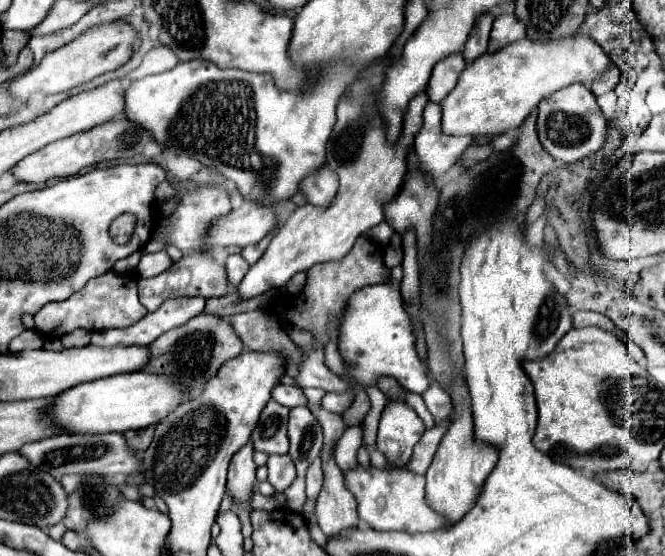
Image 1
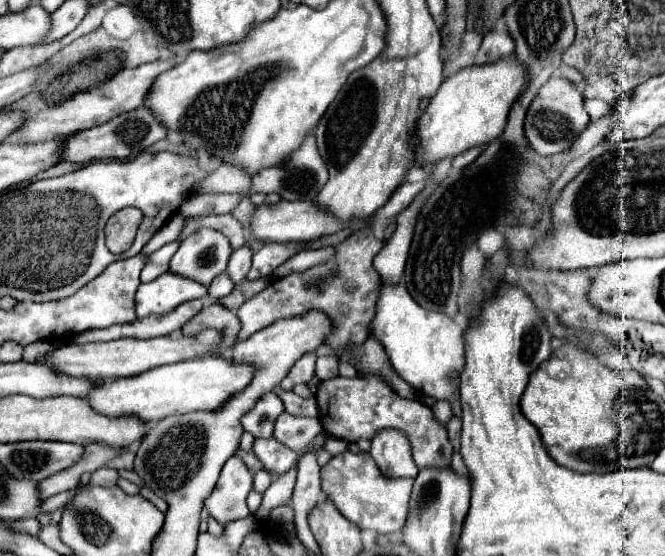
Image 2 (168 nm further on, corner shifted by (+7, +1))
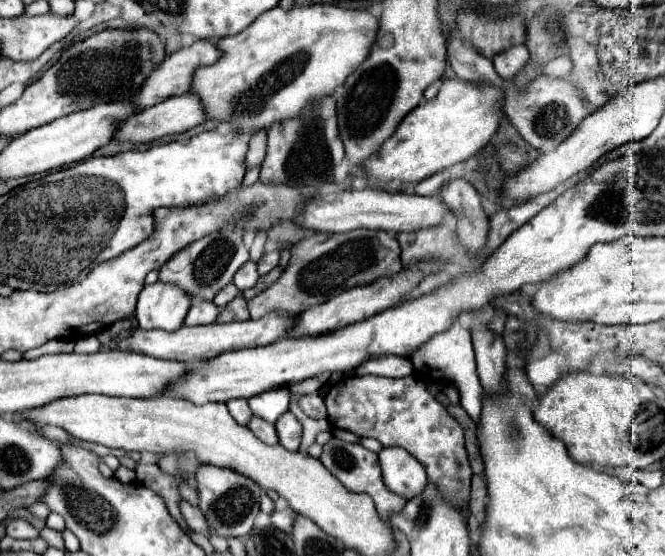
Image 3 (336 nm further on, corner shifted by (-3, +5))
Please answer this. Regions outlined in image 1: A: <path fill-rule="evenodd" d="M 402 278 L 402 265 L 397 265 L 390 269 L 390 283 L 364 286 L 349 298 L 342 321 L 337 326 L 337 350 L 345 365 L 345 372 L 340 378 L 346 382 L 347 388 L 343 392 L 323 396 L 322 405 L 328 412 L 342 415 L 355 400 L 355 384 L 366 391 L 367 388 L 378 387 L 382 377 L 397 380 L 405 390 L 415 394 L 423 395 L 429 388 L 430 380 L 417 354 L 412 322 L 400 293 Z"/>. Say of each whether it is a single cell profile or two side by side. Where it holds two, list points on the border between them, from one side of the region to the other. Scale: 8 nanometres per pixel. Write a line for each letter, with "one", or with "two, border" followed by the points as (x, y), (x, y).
A: one

